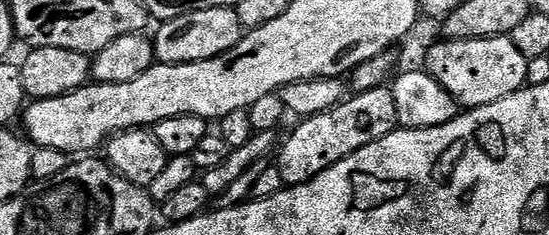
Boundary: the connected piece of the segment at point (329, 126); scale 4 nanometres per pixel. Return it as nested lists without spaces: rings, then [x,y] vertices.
[[[387,87],[355,93],[337,108],[321,115],[302,118],[296,125],[299,126],[284,141],[282,138],[277,149],[277,164],[283,184],[287,187],[309,183],[314,177],[321,175],[321,171],[341,163],[341,159],[361,151],[361,147],[377,139],[385,139],[385,135],[400,128],[397,103]]]

